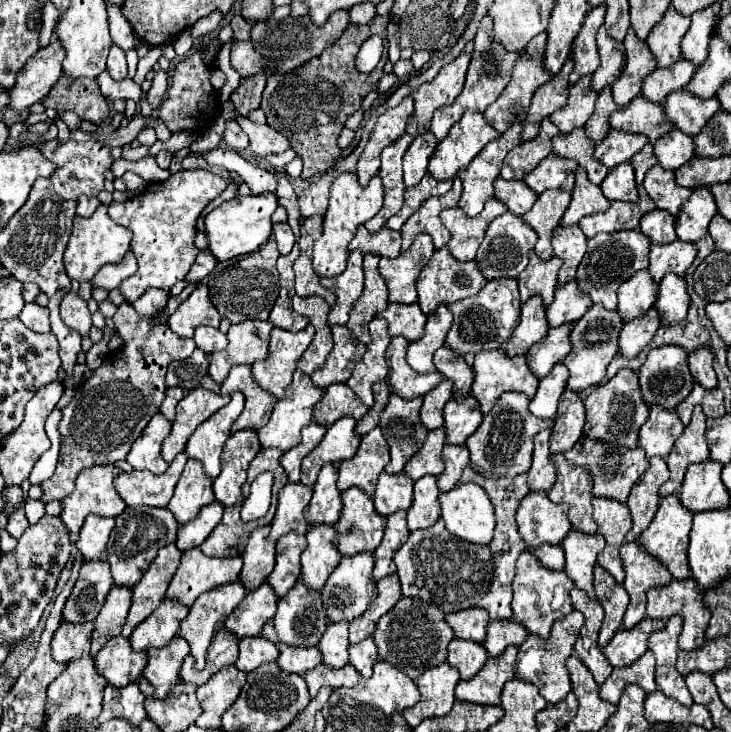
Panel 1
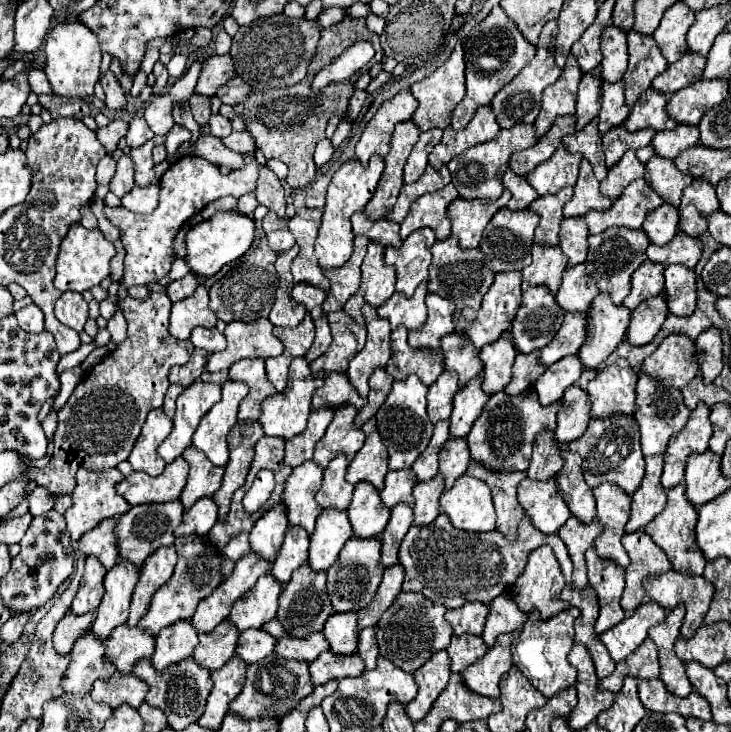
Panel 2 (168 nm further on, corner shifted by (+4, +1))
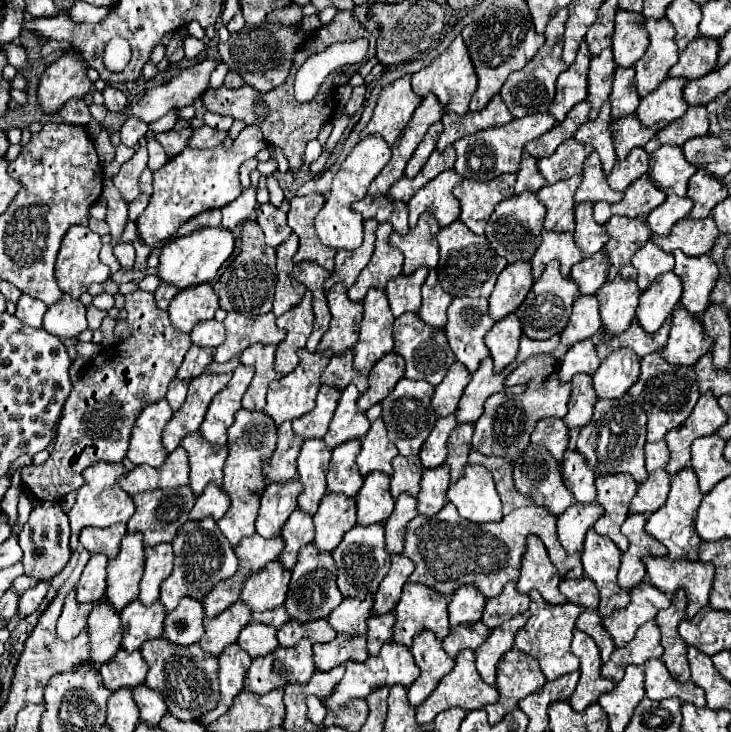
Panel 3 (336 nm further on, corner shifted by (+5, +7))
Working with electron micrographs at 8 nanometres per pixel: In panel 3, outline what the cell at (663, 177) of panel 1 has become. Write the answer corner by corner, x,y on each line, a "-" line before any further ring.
661,146
651,154
649,160
649,176
659,190
665,194
685,196
689,178
697,172
695,166
687,164
683,158
683,150
679,146

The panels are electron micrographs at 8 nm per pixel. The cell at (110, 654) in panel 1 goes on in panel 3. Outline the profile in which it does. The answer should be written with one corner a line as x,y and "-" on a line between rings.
131,602
121,612
121,626
123,626
121,648
125,652
135,652
141,648
143,642
159,638
163,634
163,620
165,612
159,602
151,606

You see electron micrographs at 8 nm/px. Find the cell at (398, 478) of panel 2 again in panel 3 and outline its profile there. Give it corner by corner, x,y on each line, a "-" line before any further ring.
397,456
393,460
393,476
391,476
391,496
397,498
399,494
419,494
419,480
421,480
421,462
417,456

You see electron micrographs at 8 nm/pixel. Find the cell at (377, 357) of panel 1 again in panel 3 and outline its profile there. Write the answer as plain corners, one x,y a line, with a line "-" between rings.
371,288
363,300
363,308
365,314
361,320
359,344
353,348
353,364
357,372
367,376
375,362
393,350
391,332
395,318
391,316
387,296
383,290

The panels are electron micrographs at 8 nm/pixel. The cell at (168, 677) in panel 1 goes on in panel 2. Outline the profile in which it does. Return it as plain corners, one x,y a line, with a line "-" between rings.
190,620
174,622
172,626
160,630
156,636
156,650
152,654
152,664
156,670
164,670
166,666
190,658
194,648
198,646
198,632
194,630

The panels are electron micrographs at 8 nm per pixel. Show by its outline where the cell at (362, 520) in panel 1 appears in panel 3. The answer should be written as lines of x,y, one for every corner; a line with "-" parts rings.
371,472
359,494
355,496
357,502
357,524
369,526
383,522
393,512
393,498
389,494
389,478
381,472

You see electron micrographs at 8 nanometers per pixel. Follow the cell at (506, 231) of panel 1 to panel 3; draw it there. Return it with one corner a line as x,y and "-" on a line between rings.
523,192
519,196
511,196
507,200
503,200
495,212
491,214
487,228
485,228
485,236
491,242
493,250
503,256
509,264
517,262
517,260
531,260
535,250
541,244
541,232
543,232
543,220
545,220
547,208
537,200
535,194
531,192

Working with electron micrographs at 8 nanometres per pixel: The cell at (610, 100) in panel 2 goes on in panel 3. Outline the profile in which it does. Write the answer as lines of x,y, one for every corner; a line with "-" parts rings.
615,68
613,88
609,94
611,120
623,118
623,116
629,116
635,112
635,108
639,104
639,96
633,86
633,76
635,76
633,68

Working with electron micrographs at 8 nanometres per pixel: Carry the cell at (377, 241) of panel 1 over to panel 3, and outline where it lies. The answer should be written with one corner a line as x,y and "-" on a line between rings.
365,196
363,200
355,202
351,206
355,212
359,212
363,216
363,220
377,220
379,224
389,222
393,224
393,230
397,234
405,234
409,230
407,226
407,206
403,202
393,202
389,198
373,198
373,196

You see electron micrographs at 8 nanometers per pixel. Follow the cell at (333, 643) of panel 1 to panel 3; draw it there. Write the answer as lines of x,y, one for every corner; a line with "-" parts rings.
343,598
339,608
327,616
329,626
339,632
339,634
349,634
349,636
363,636
367,632
367,618
371,616
371,604
373,598

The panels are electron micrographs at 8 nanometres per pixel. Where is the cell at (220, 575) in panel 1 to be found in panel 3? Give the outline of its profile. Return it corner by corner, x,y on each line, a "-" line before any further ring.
239,410
235,414
235,422
227,430
227,446
229,454
225,460
225,478
223,478
223,490
231,498
229,512
217,522
219,532
229,540
233,548
239,546
239,542
255,532
255,520
259,510
259,498
263,494
263,476
261,476
261,460
269,458
275,448
275,424
271,424
271,418
267,418
263,412
247,412

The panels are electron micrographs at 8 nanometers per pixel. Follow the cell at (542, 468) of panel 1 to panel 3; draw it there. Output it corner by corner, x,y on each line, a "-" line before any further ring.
561,418
539,420
539,424
535,426
535,430
531,434
531,446
533,448
539,448
539,446
547,448
557,462
563,460
563,454
567,450
567,442
569,442
569,430
561,422

